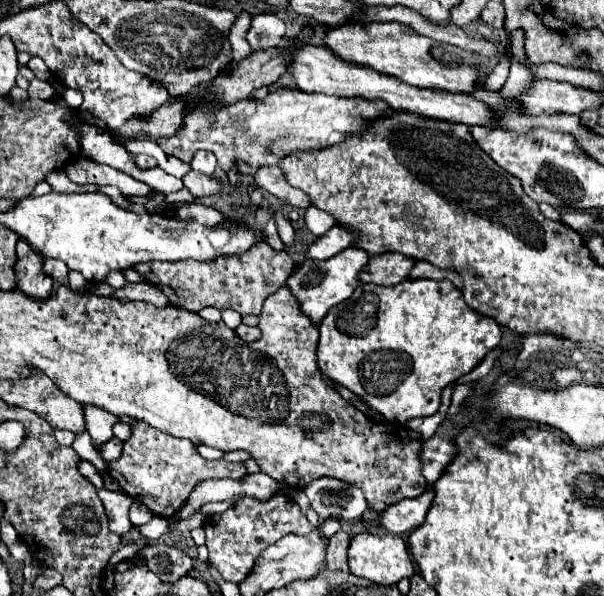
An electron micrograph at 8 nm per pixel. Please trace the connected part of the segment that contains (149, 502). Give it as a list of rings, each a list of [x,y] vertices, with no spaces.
[[[138,422],[132,424],[132,436],[124,442],[122,456],[108,464],[108,474],[128,496],[132,496],[132,500],[148,506],[162,518],[170,518],[186,504],[186,498],[192,494],[198,482],[240,478],[246,476],[246,468],[240,462],[230,464],[226,460],[206,460],[196,452],[196,446],[190,440],[174,438],[144,422]]]

